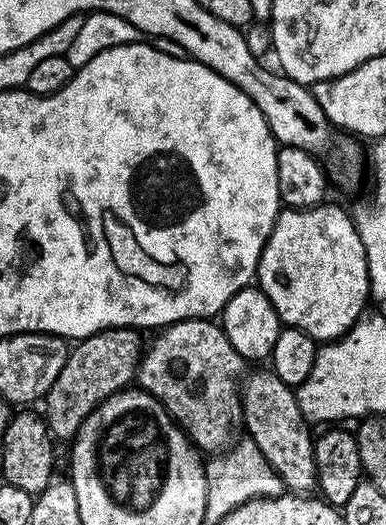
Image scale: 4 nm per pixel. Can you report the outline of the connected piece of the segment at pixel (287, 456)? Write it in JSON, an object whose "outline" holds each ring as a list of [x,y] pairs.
{"outline":[[[271,370],[256,372],[247,377],[242,384],[242,399],[246,415],[246,428],[250,431],[250,439],[258,446],[261,454],[265,456],[269,464],[283,481],[283,487],[296,494],[308,494],[317,487],[318,475],[316,473],[316,446],[314,435],[310,429],[309,421],[304,419],[304,412],[300,408],[300,402],[293,385],[282,382],[276,373]]]}

